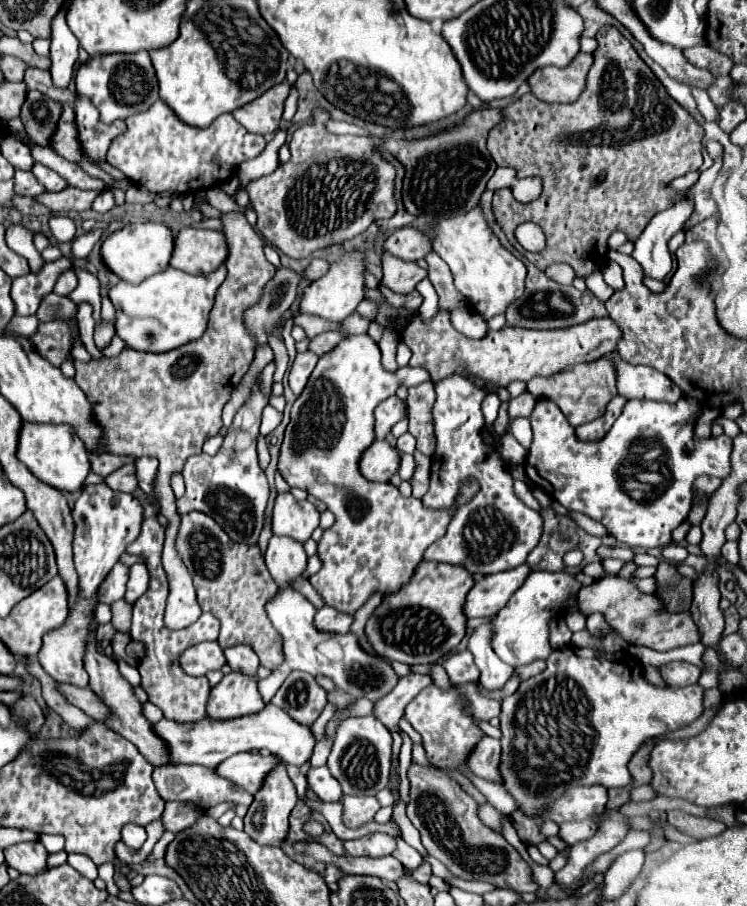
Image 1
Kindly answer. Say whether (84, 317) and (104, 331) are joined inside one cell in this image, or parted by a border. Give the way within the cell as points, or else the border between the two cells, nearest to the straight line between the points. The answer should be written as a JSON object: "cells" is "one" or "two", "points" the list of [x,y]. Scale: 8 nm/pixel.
{"cells":"two","points":[[96,324],[94,326],[94,340],[96,346],[101,350]]}

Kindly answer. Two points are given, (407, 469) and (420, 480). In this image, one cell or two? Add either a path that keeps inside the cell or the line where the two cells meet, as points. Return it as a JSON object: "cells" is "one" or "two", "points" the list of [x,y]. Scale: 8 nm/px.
{"cells":"two","points":[[410,481],[417,468],[417,462],[415,461],[413,454]]}

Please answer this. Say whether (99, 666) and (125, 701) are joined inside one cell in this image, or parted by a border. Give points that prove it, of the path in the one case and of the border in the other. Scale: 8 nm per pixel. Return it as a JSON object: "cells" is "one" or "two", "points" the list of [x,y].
{"cells":"one","points":[[111,683]]}

